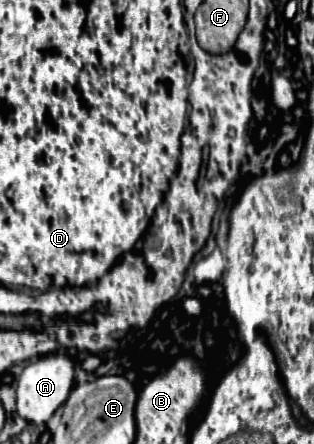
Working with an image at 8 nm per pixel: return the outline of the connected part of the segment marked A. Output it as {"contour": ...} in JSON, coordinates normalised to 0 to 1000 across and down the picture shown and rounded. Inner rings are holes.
{"contour":[[[166,795],[108,818],[89,818],[57,854],[51,876],[51,917],[64,939],[115,957],[140,957],[166,939],[166,930],[210,903],[229,872],[236,872],[236,809],[223,800]]]}

